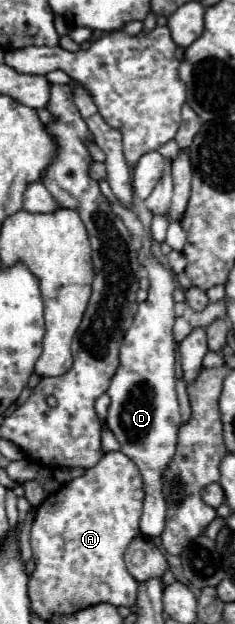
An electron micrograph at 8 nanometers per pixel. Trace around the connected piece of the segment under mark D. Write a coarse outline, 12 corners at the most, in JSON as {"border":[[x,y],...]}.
{"border":[[144,262],[148,300],[124,334],[108,428],[144,482],[144,536],[166,522],[182,424],[174,274]]}

